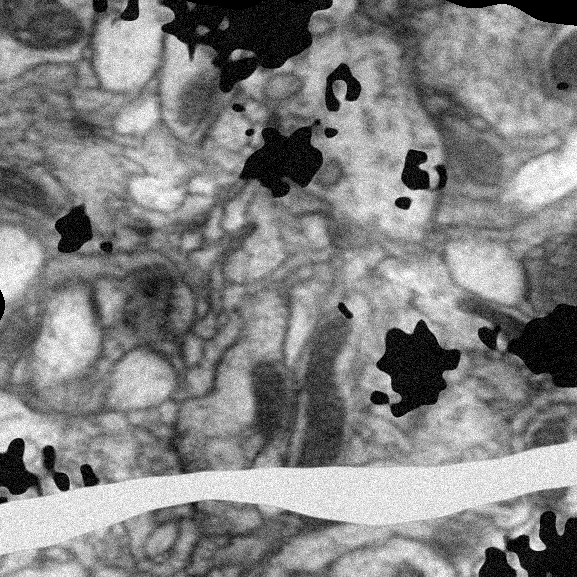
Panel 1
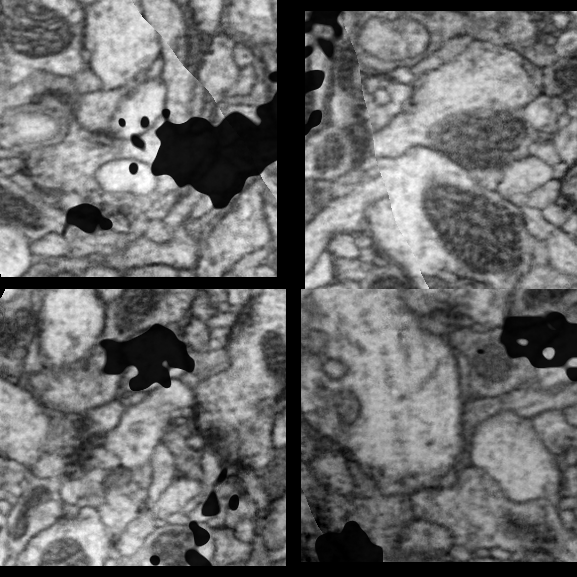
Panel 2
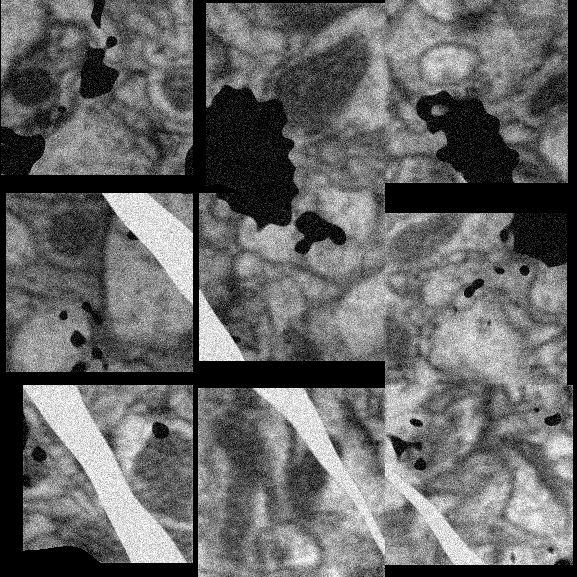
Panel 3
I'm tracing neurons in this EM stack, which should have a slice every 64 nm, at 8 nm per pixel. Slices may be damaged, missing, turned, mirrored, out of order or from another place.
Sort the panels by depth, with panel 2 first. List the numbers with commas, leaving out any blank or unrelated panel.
2, 3, 1

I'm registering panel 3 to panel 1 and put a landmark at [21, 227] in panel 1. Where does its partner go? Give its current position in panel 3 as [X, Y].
[563, 126]

